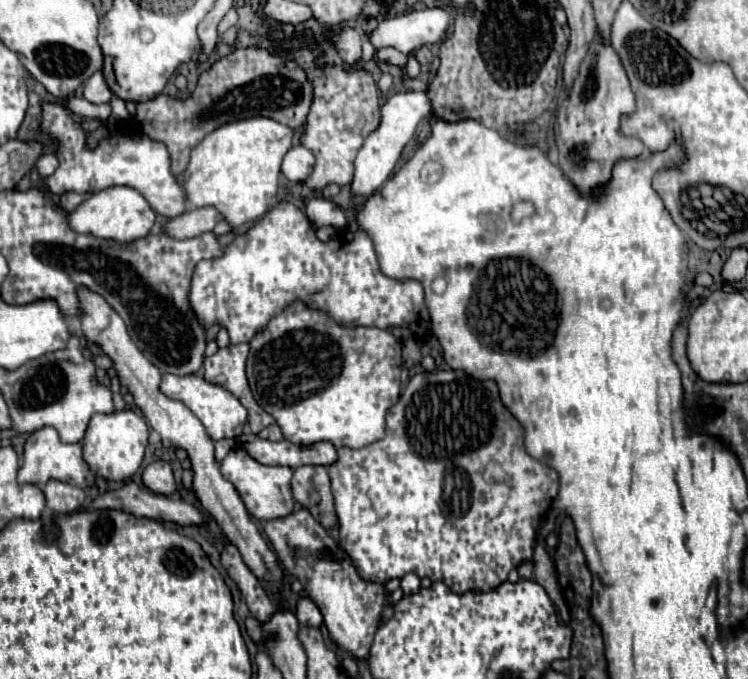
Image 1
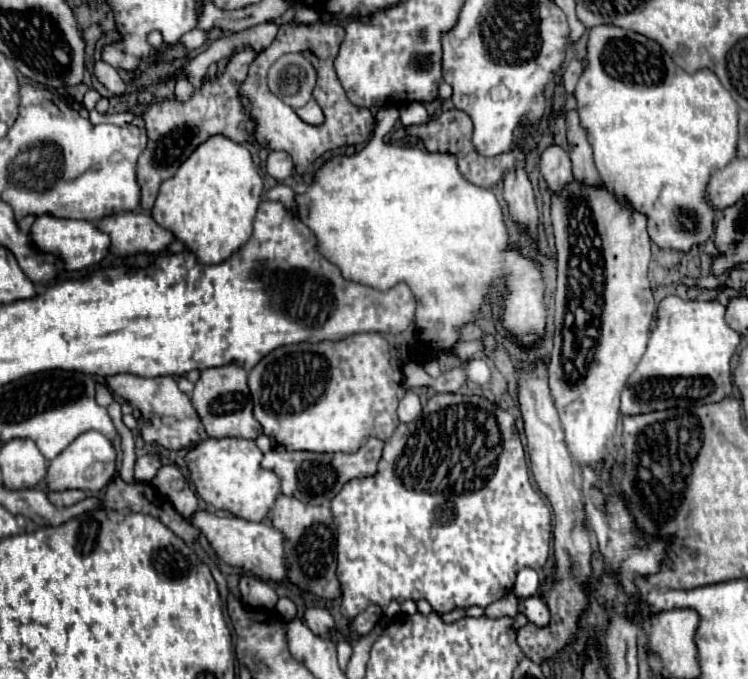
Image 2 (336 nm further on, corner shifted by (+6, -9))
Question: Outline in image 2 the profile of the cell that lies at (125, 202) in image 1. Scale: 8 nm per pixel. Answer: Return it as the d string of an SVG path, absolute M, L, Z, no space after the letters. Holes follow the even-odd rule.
M42 214L30 228L30 240L42 250L50 254L58 254L66 262L66 270L82 270L92 264L98 264L110 252L110 236L98 226L88 220L70 220L70 218L56 218L52 214Z

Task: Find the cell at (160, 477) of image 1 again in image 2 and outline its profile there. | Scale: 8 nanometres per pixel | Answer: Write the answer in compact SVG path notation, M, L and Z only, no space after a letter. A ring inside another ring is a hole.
M146 454L136 458L136 468L134 468L134 478L136 482L152 482L152 478L158 474L162 468L162 462L156 454Z

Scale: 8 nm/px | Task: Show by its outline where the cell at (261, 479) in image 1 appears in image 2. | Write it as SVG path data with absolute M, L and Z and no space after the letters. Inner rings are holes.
M208 438L186 454L190 480L198 496L216 510L226 510L252 522L262 522L280 494L280 478L272 470L260 468L260 460L262 452L256 442L244 438Z

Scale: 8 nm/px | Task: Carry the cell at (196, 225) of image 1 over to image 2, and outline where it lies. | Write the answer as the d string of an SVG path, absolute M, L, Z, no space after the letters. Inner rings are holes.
M124 212L112 214L98 222L98 228L110 234L112 252L120 256L140 252L162 252L174 242L174 234L158 226L150 214Z

